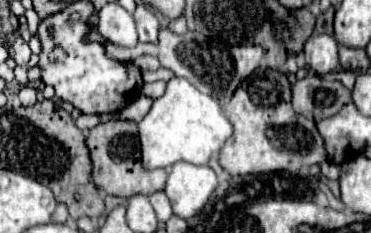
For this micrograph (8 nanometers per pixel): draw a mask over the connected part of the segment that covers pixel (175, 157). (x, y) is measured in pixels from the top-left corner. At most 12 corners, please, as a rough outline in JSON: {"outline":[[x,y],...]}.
{"outline":[[172,78],[138,122],[142,166],[232,176],[221,98]]}

